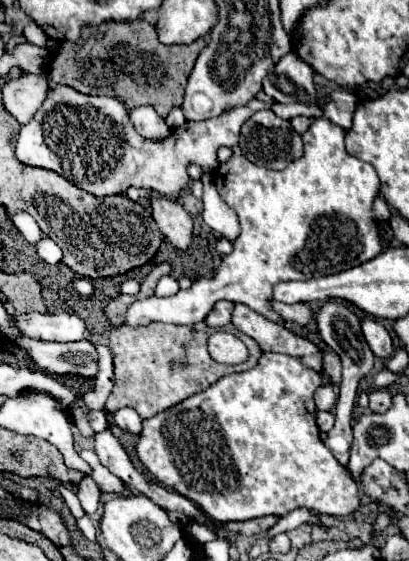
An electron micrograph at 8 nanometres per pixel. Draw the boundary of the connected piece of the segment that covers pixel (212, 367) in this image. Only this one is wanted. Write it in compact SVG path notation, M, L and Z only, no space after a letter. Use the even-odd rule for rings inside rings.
M151 322L141 328L117 326L111 330L109 348L113 350L113 364L115 364L115 386L107 400L107 410L113 414L123 406L133 408L143 420L165 412L167 408L183 402L185 398L203 392L211 384L215 384L221 376L249 370L257 364L259 356L263 354L257 342L243 332L239 332L233 324L223 328L211 328L205 322L193 326L179 326L179 324L163 324ZM215 332L229 332L235 334L249 350L249 358L243 364L227 366L215 362L207 352L207 338Z

